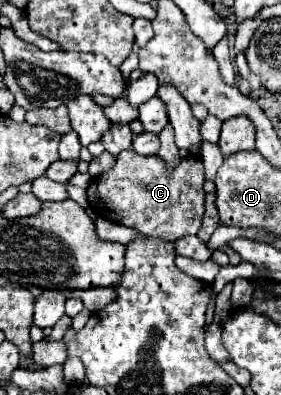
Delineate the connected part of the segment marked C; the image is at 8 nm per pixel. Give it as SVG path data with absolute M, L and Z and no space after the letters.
M132 150L118 154L116 166L96 176L88 186L90 206L104 218L134 228L144 236L176 242L182 236L196 234L204 216L204 166L202 160L188 156L176 170L164 170L156 156L140 156Z

